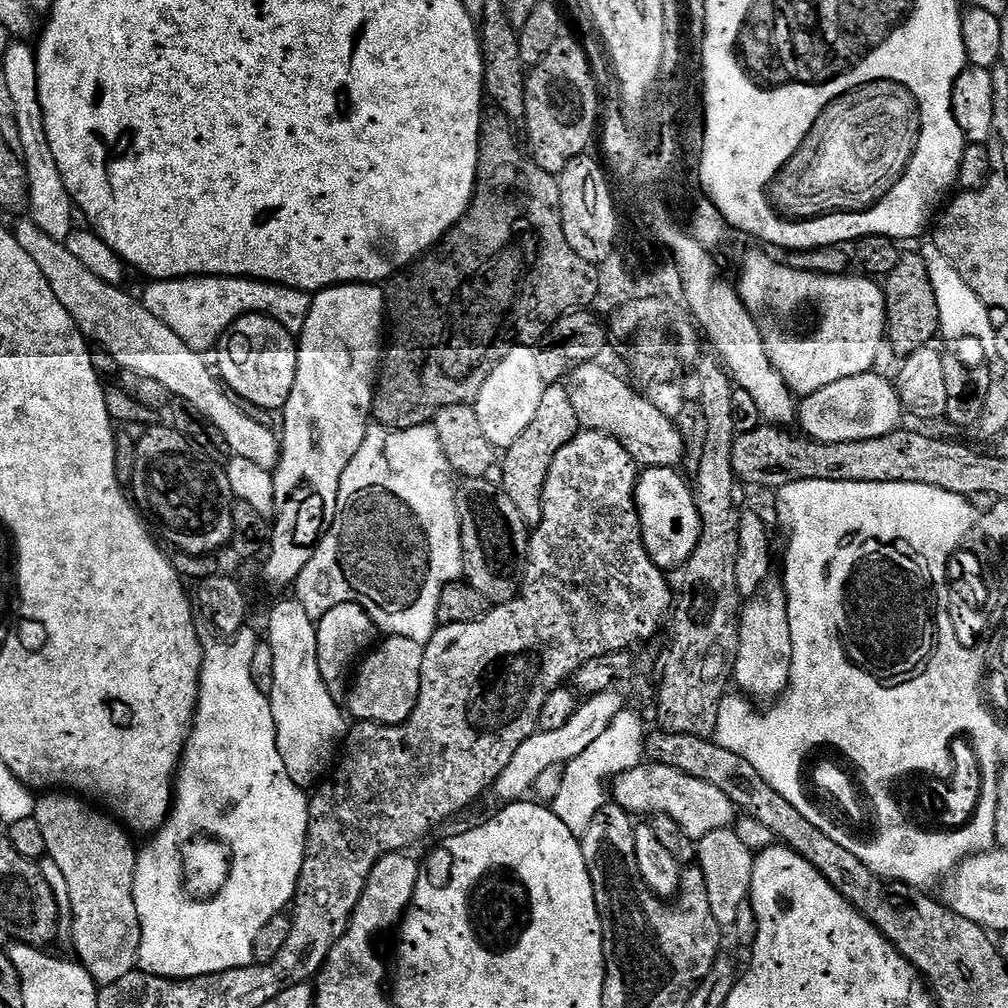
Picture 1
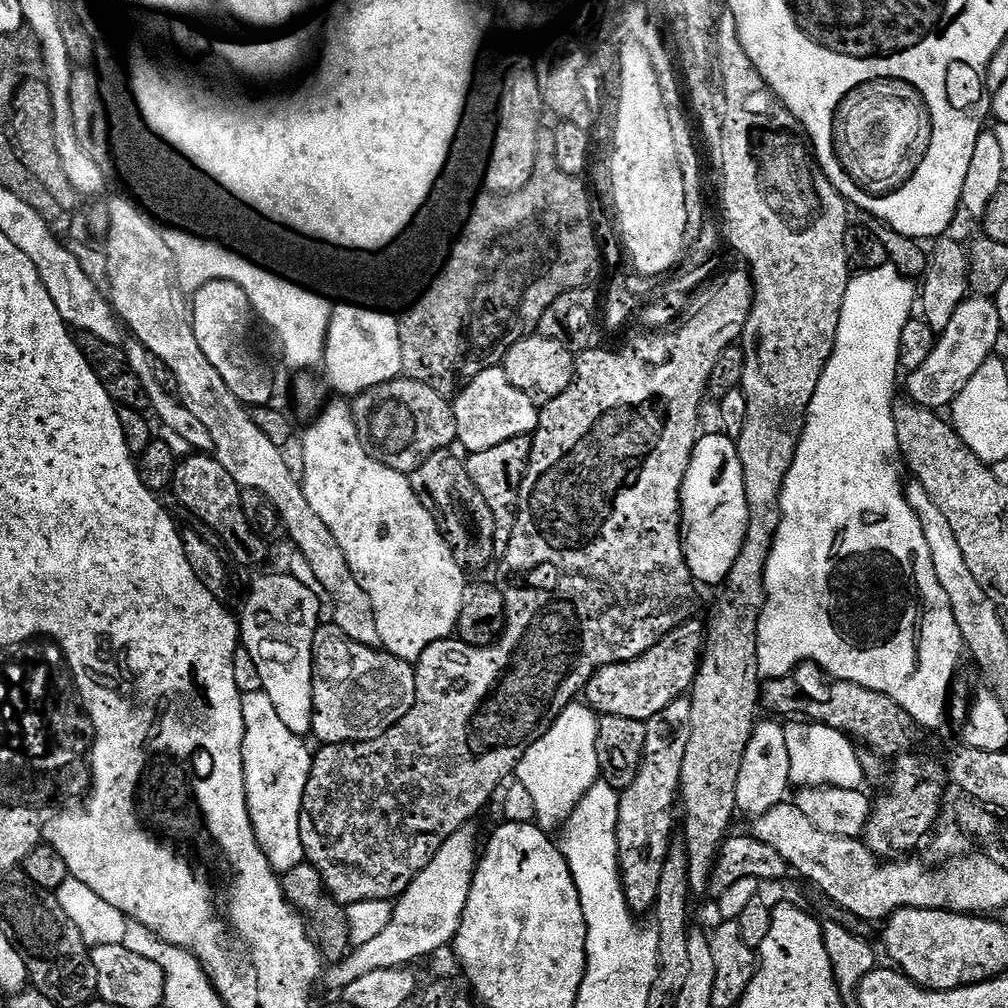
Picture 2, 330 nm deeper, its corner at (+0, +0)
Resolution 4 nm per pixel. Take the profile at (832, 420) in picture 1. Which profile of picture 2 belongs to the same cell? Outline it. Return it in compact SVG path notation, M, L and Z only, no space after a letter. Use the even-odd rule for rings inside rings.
M972 296L967 298L958 309L955 310L948 328L939 335L936 346L930 357L926 358L926 362L922 362L922 366L918 370L914 370L907 377L908 392L907 395L915 404L920 404L926 409L932 411L941 411L949 409L955 399L966 388L974 374L978 372L983 364L991 359L995 353L994 348L997 346L1000 336L1004 331L1004 325L1001 320L1001 312L996 306L993 299L985 296Z

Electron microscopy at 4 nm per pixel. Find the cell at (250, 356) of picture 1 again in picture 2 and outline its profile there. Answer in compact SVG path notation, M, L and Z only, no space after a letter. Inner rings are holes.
M208 282L197 292L191 293L190 311L192 313L192 329L194 338L198 338L198 346L202 346L202 354L206 354L206 362L222 374L222 382L238 398L240 403L252 408L262 408L273 403L272 401L272 380L268 377L266 369L260 365L258 357L252 353L252 344L248 339L252 336L252 320L254 316L250 306L250 298L246 298L246 290L242 286L234 286L232 282Z

